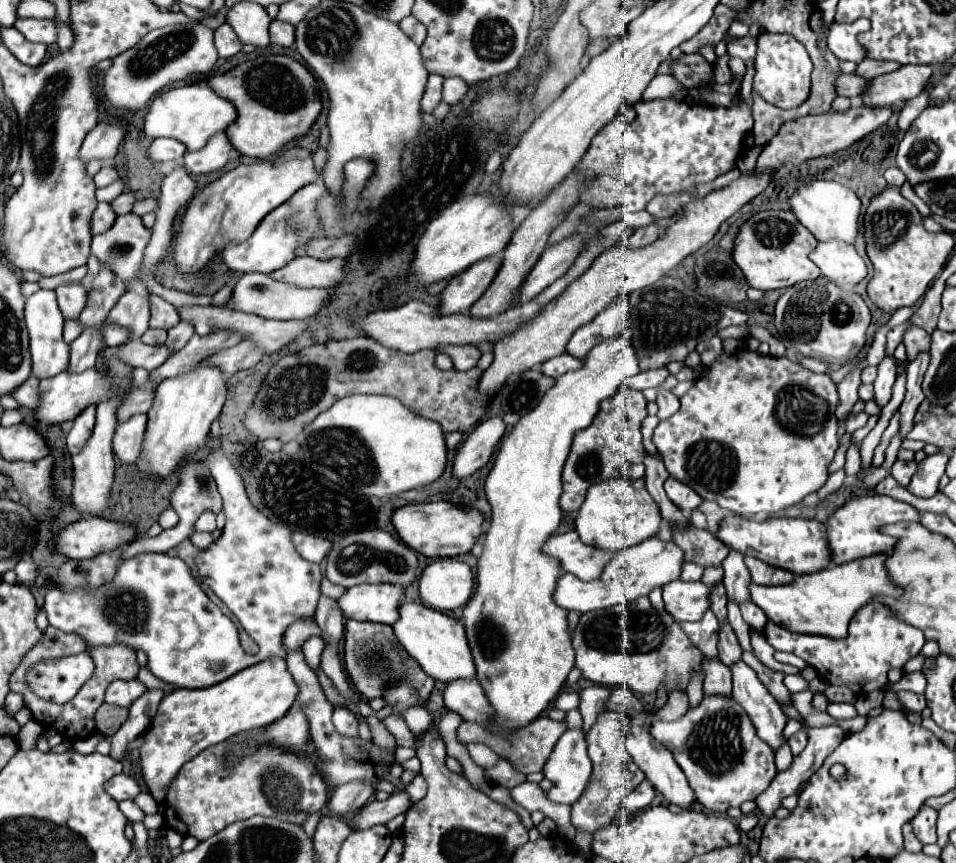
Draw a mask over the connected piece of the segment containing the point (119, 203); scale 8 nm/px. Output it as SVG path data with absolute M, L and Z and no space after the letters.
M128 190L128 192L120 194L120 196L118 196L118 200L114 200L114 202L112 202L112 208L114 208L114 212L116 212L116 214L128 214L128 212L132 212L134 202L136 202L136 194Z

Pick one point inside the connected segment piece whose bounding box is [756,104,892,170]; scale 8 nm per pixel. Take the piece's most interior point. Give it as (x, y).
(811, 136)

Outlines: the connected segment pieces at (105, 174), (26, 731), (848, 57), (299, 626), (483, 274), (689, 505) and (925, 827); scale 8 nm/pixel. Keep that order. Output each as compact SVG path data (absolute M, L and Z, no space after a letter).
M102 166L102 170L94 176L94 182L96 182L96 186L100 188L100 186L108 186L112 180L116 180L118 178L118 172L112 168L112 166Z
M31 719L24 726L21 727L16 736L16 743L18 748L22 750L30 750L36 747L36 741L33 739L33 734L43 732L43 726L36 720Z
M858 20L858 24L836 24L832 22L828 34L828 48L836 54L836 58L846 62L862 62L866 60L866 48L856 40L860 30L868 30L868 20Z
M298 620L284 632L282 644L286 652L292 652L294 648L298 650L308 636L318 636L318 626L312 620Z
M484 258L482 262L476 262L474 266L470 266L470 270L464 270L462 274L456 274L454 278L450 278L448 286L440 294L438 312L440 314L468 312L468 308L492 284L500 266L502 266L502 260Z
M672 476L664 482L664 490L680 510L690 512L690 510L694 510L694 508L698 508L702 504L702 498L690 486L686 486L684 482L680 482L680 480L672 478Z
M922 806L920 814L912 820L914 834L922 844L934 844L936 842L936 810Z

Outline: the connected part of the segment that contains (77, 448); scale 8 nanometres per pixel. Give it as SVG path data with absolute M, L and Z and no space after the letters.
M88 406L76 420L74 420L74 428L68 432L68 452L74 456L78 452L82 452L82 448L86 446L92 430L96 424L96 408Z

